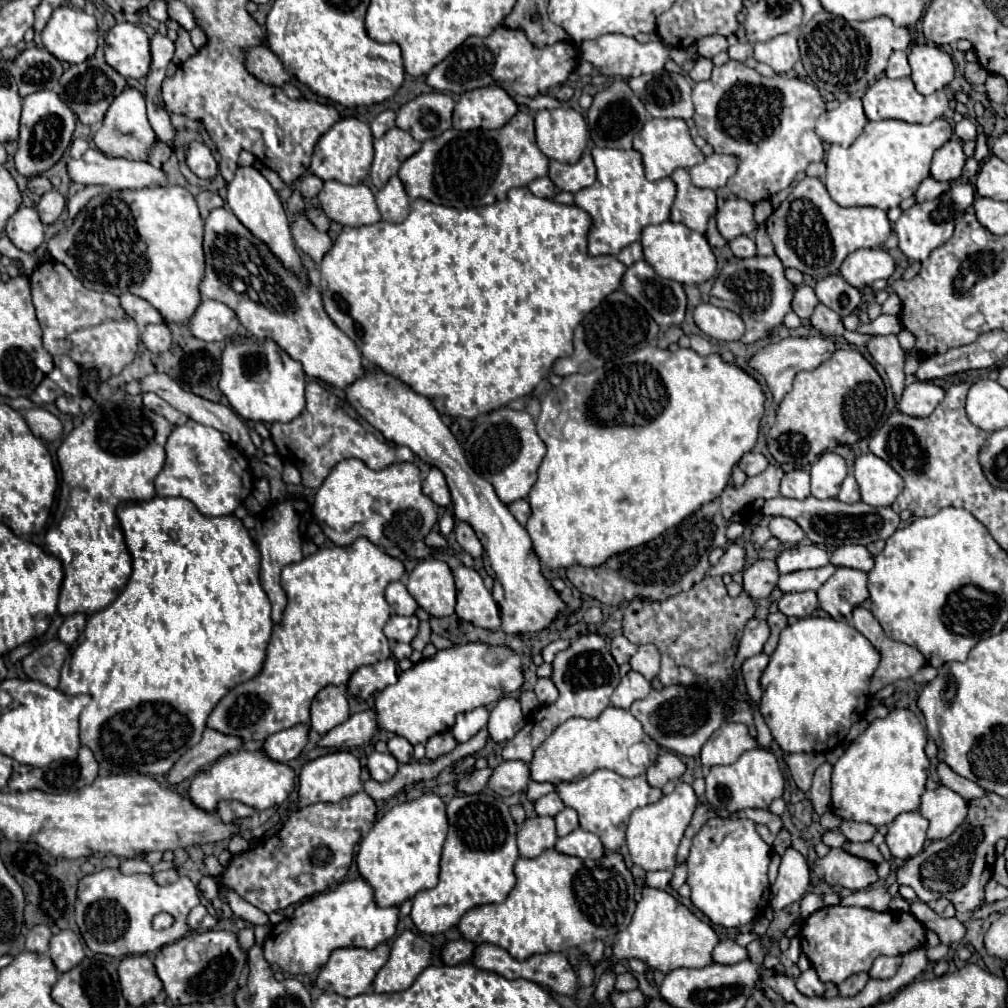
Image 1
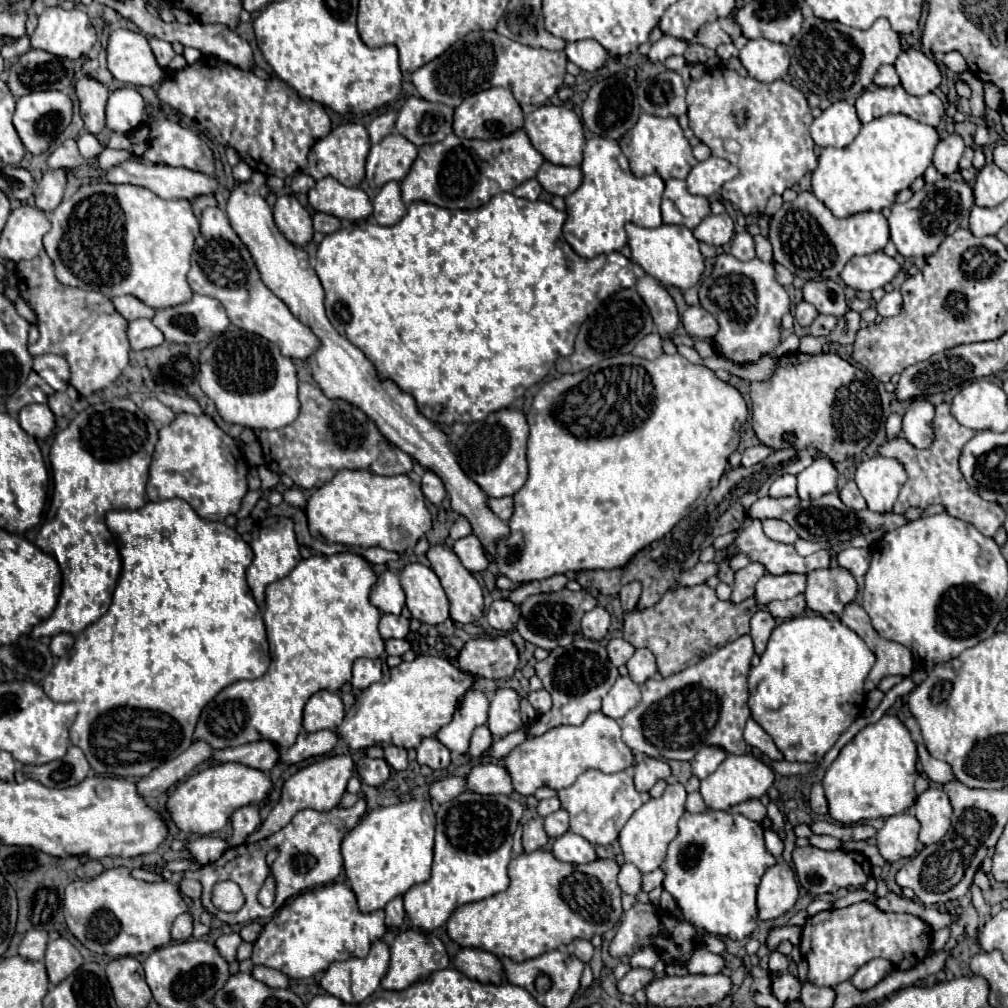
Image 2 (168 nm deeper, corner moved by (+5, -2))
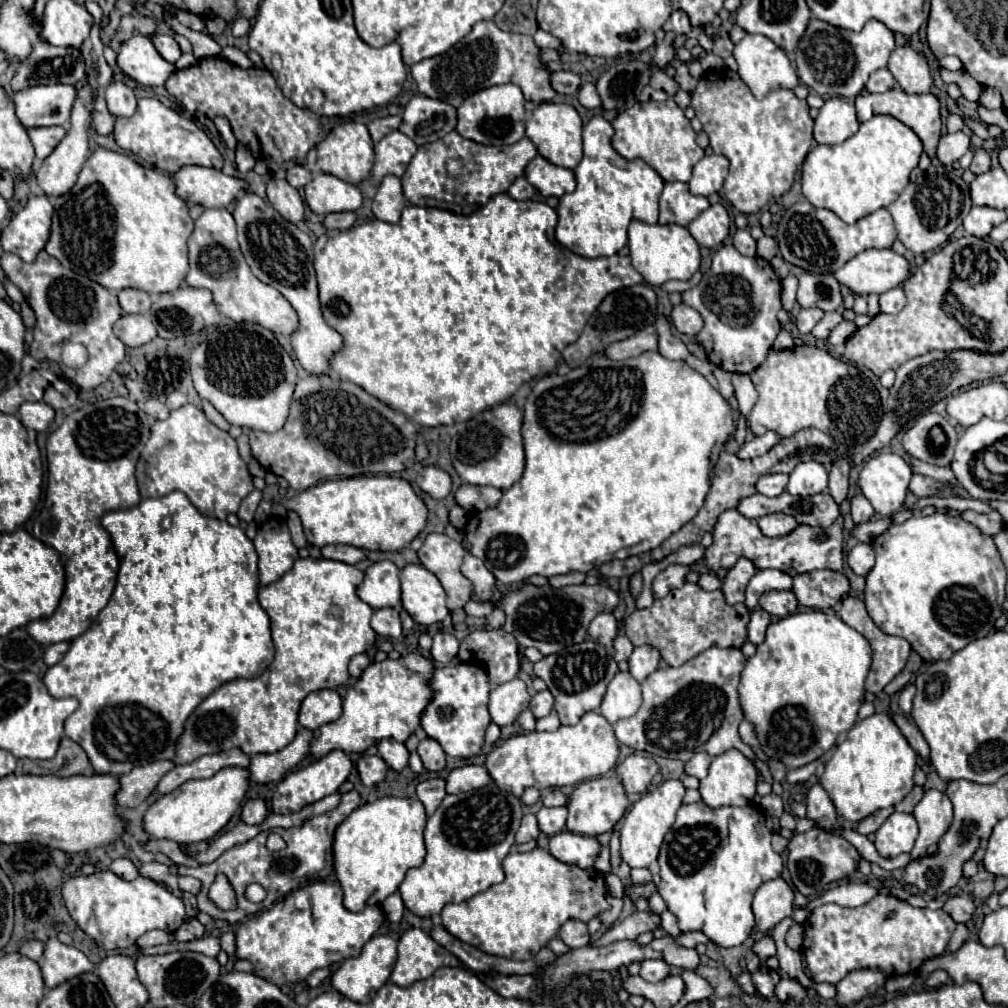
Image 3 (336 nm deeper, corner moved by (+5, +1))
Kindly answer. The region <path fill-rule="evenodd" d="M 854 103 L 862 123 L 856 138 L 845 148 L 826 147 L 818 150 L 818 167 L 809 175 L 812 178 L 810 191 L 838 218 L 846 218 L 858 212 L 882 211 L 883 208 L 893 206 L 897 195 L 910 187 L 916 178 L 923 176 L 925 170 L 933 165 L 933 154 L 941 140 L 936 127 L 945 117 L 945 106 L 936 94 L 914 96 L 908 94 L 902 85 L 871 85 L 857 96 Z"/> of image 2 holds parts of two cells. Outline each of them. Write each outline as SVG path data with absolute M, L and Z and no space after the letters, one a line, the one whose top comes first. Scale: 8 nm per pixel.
M871 85L854 100L861 123L890 114L903 114L922 124L937 127L945 117L945 106L934 93L924 96L908 94L902 85L879 87Z
M903 114L874 118L862 123L856 138L845 148L826 147L818 150L818 167L809 175L812 178L809 189L838 218L846 218L858 212L882 211L883 208L893 206L897 195L933 165L933 154L940 140L935 126L922 124Z

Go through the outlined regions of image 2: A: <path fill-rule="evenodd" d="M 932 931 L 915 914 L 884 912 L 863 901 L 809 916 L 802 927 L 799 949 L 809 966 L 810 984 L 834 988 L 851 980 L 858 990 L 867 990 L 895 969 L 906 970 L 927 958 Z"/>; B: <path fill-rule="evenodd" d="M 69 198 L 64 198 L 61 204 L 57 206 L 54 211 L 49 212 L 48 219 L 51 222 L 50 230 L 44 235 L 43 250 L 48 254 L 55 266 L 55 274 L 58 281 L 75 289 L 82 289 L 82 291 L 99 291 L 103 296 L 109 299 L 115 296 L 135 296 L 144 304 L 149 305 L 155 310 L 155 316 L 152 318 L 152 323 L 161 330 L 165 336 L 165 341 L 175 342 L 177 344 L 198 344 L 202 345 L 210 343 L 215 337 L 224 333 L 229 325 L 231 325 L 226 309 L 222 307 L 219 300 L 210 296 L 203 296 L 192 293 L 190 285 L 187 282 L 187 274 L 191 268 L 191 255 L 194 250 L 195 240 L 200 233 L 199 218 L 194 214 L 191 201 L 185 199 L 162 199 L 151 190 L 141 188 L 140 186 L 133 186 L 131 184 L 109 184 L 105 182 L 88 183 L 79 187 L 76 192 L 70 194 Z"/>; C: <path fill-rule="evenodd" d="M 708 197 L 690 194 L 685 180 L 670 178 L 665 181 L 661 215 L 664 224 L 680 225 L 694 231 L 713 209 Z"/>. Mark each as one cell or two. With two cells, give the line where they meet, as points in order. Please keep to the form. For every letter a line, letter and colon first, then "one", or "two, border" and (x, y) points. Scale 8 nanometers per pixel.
A: two, border (895, 968), (884, 957), (874, 957), (866, 961), (851, 976), (851, 979)
B: two, border (193, 293), (183, 303), (155, 310)
C: one

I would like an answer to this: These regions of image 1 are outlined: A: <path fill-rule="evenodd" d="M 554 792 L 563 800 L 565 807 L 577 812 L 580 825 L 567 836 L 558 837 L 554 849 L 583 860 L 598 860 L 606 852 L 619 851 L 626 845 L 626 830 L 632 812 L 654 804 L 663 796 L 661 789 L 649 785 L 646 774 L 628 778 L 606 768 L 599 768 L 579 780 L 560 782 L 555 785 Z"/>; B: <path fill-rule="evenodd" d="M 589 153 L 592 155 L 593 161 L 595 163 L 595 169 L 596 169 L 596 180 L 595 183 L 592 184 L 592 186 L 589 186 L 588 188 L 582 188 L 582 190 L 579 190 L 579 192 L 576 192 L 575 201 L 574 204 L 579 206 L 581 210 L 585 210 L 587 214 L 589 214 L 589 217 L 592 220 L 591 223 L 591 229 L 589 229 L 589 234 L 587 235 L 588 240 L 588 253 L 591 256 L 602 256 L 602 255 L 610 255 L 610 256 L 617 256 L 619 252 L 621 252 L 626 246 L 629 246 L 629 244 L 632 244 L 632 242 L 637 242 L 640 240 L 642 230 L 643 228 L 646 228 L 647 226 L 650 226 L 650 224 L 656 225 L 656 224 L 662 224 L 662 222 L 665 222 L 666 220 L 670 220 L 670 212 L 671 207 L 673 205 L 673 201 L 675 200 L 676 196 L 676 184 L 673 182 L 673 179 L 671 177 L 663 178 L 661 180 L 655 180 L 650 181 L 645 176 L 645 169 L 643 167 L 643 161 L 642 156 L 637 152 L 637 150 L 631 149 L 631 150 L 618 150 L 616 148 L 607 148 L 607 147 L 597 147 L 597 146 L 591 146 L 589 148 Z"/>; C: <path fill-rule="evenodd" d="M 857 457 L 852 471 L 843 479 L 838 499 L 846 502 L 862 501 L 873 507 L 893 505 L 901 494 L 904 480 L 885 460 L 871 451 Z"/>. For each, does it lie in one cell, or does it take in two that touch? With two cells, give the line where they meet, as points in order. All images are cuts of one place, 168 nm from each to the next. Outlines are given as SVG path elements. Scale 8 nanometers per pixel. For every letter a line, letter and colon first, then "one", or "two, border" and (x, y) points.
A: two, border (579, 827), (591, 831), (607, 851)
B: one
C: two, border (852, 471), (859, 488), (861, 500)

